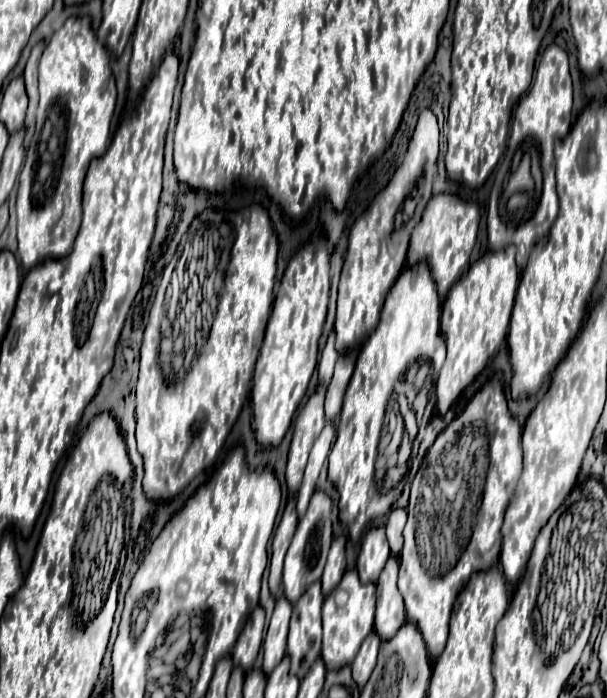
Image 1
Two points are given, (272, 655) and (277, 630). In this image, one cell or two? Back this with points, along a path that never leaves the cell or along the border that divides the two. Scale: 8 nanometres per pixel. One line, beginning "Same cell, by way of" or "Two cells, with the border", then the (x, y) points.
Same cell, by way of (271, 642)

